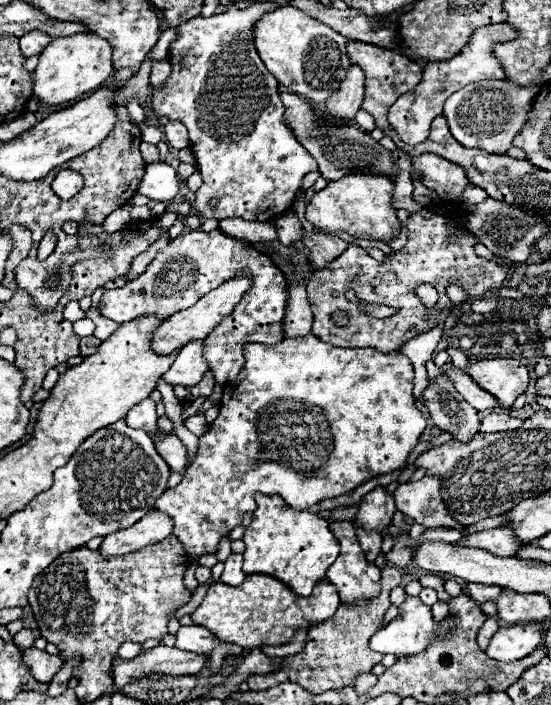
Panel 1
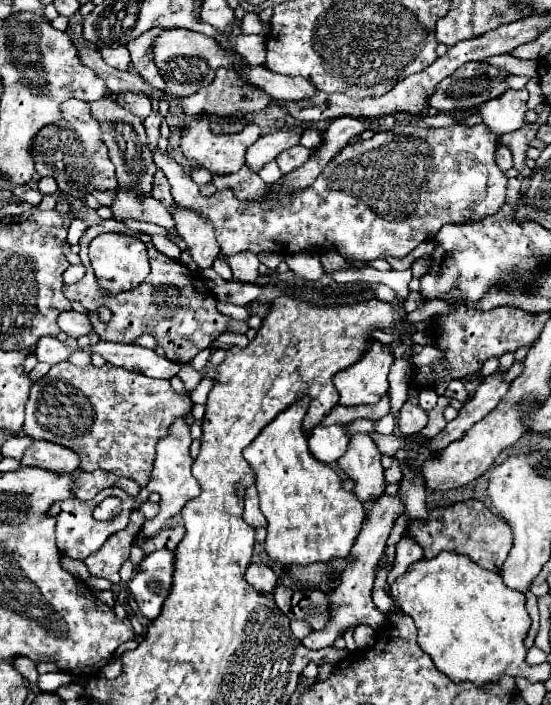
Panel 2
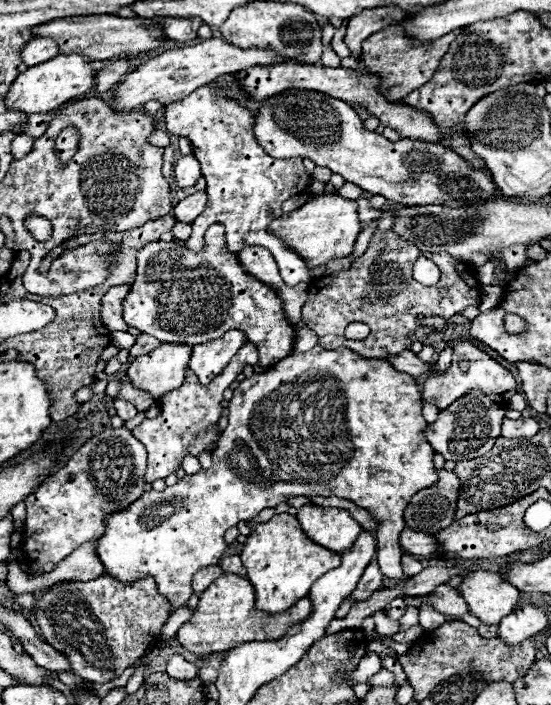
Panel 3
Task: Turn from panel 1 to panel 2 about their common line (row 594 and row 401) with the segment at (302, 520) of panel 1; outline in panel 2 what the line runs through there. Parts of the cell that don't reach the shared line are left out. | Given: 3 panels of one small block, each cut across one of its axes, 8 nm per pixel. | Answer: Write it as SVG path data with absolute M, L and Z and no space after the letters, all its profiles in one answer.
M302 398L298 404L280 412L244 448L244 458L256 472L260 510L268 520L264 550L282 568L346 558L366 518L364 506L356 496L342 490L342 480L336 470L308 454L308 436L302 430L308 404L308 398Z

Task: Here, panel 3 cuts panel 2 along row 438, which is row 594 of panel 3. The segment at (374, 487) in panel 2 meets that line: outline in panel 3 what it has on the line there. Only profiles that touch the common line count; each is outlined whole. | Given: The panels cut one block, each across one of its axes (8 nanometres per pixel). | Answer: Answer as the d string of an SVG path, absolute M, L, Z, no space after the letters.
M372 562L372 564L364 570L364 574L362 574L358 586L356 586L356 590L350 594L350 600L352 600L352 602L364 602L366 598L372 596L372 592L376 592L376 590L382 588L382 582L384 582L384 576L382 576L378 564Z

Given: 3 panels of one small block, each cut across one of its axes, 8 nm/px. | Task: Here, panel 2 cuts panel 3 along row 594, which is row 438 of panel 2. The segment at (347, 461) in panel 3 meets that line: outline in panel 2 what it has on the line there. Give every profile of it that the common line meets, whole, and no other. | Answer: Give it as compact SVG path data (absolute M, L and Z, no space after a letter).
M178 418L178 422L174 422L174 426L170 428L170 434L166 438L162 438L156 444L156 462L154 462L154 470L152 470L152 478L148 482L148 486L140 490L135 497L134 509L146 501L152 492L158 492L160 498L160 514L156 518L147 520L142 527L142 533L145 536L152 536L158 532L176 514L180 514L180 510L184 508L184 504L192 498L196 498L200 494L200 486L196 482L196 478L192 476L192 462L194 458L190 456L190 428L186 424L184 418Z

